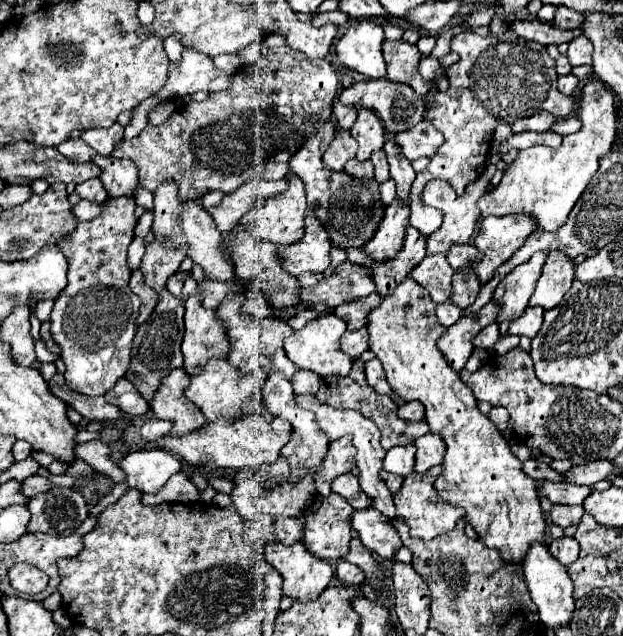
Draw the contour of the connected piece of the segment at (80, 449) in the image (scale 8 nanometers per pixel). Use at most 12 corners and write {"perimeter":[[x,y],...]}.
{"perimeter":[[91,440],[73,448],[77,458],[123,482],[125,472],[103,458],[103,442]]}

